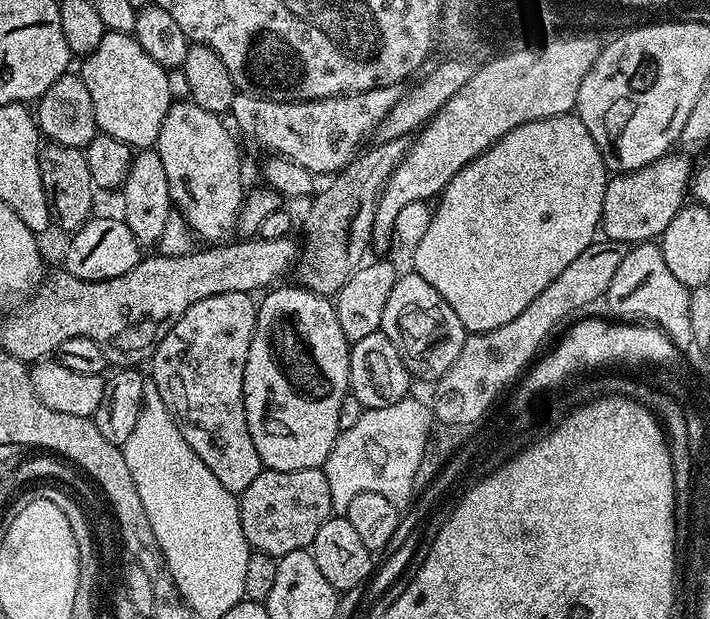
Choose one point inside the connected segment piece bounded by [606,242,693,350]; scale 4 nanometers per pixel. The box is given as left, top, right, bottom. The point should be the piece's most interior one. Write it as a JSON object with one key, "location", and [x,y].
{"location":[643,290]}

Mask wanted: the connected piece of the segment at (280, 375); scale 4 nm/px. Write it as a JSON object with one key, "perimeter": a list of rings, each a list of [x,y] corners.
{"perimeter":[[[303,286],[280,287],[273,287],[267,293],[269,296],[259,301],[256,309],[256,325],[250,342],[250,354],[246,358],[244,409],[250,438],[254,438],[254,450],[258,450],[261,465],[273,472],[289,472],[323,466],[342,431],[338,414],[342,410],[344,397],[350,392],[350,341],[346,334],[342,334],[342,326],[338,326],[336,306],[329,297],[320,296]]]}

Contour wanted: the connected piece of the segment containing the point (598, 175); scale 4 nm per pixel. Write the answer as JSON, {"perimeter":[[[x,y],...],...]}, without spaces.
{"perimeter":[[[551,116],[526,122],[507,132],[482,155],[474,158],[462,170],[458,170],[454,178],[450,178],[450,182],[435,201],[436,213],[433,214],[432,221],[425,226],[424,233],[412,252],[411,267],[422,278],[426,278],[426,282],[430,282],[430,286],[434,286],[434,290],[438,290],[442,298],[446,298],[446,302],[450,302],[450,310],[458,314],[458,322],[462,322],[465,333],[498,330],[506,326],[506,322],[514,322],[514,318],[518,318],[518,314],[522,314],[522,310],[526,310],[526,306],[530,306],[530,302],[534,302],[534,298],[538,298],[538,294],[542,294],[542,290],[546,290],[546,286],[550,286],[550,282],[554,282],[554,278],[558,278],[558,274],[562,274],[562,270],[566,270],[566,266],[570,266],[570,262],[574,262],[574,258],[578,258],[578,254],[582,254],[582,250],[586,250],[586,246],[590,246],[592,241],[597,239],[602,218],[602,202],[609,179],[610,173],[604,165],[602,154],[594,138],[590,138],[590,130],[586,130],[579,116]]]}

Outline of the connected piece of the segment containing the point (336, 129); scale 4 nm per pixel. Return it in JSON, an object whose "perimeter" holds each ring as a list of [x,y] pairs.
{"perimeter":[[[394,84],[321,100],[269,100],[266,96],[237,91],[230,117],[235,131],[265,148],[265,153],[284,156],[313,174],[335,174],[358,155],[363,140],[379,129],[401,95],[401,89]]]}

